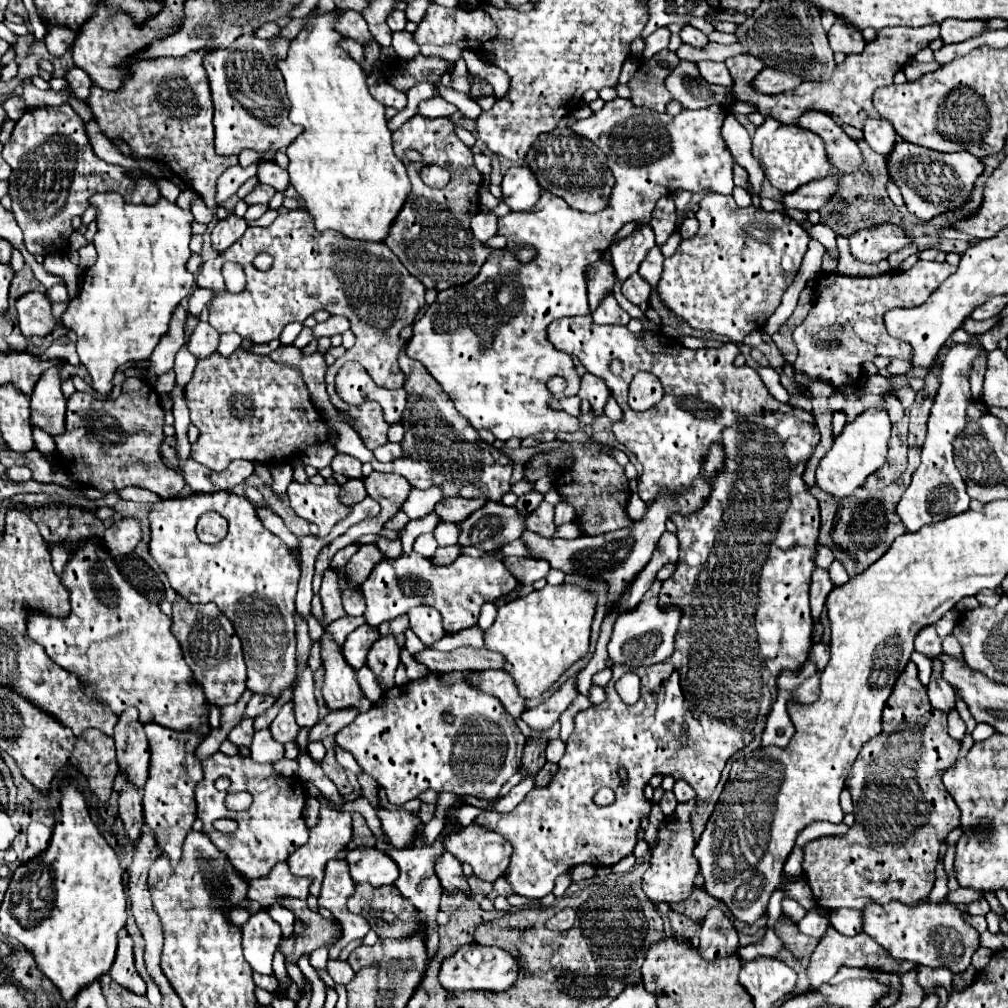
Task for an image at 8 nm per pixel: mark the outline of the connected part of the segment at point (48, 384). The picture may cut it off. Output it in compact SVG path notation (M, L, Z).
M67 361L47 369L31 393L31 423L49 435L63 433L65 429L65 395L61 391L59 371Z

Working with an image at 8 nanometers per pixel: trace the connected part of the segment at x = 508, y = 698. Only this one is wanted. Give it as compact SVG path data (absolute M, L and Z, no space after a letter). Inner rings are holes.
M487 669L487 671L463 671L465 681L479 689L481 693L489 693L491 697L497 697L505 711L513 717L519 717L525 709L525 699L519 697L515 683L511 677L507 677L501 669Z

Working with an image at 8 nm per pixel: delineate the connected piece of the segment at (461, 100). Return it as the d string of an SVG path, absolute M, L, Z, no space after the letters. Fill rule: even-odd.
M437 86L440 96L447 102L455 105L458 110L468 119L475 120L481 113L480 106L464 93L458 93L452 88Z

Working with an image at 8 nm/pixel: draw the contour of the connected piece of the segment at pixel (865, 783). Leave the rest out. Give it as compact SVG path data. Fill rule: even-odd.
M909 661L883 709L883 731L879 737L873 737L863 745L855 765L851 767L851 777L847 777L847 789L855 805L853 827L849 827L847 835L819 837L803 847L803 875L807 877L819 907L863 909L871 901L885 905L887 901L897 899L905 905L915 905L927 899L935 885L939 847L949 831L959 827L959 807L941 781L943 771L957 761L959 749L961 741L947 733L947 715L939 713L939 709L931 709L927 701L927 687L919 681L915 663Z

